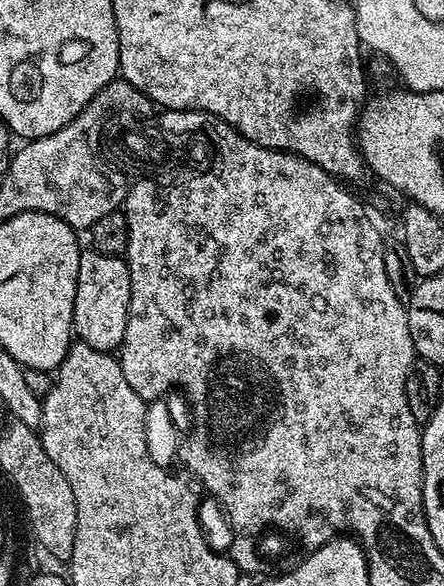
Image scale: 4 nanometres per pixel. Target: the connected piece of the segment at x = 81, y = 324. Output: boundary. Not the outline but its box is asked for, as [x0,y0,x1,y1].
[73,250,130,352]

